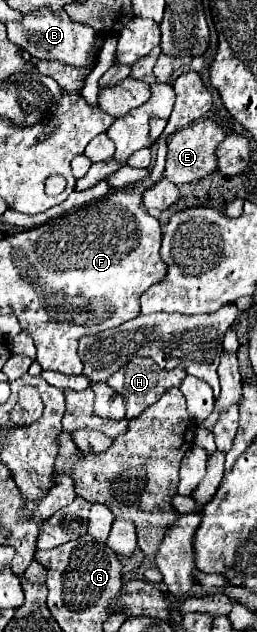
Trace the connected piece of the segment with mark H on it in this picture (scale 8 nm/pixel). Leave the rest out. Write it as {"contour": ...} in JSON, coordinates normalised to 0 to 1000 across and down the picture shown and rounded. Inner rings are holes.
{"contour":[[[518,566],[440,592],[416,608],[447,614],[494,642],[494,661],[533,661],[572,642],[603,639],[626,623],[673,611],[704,611],[720,585],[626,585],[588,566]]]}

